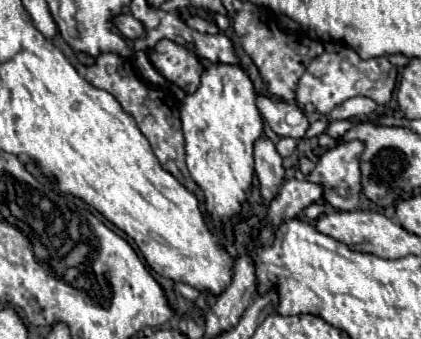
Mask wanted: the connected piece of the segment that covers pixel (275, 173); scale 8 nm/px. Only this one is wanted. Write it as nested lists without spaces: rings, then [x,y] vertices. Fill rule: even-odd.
[[[262,137],[254,145],[254,161],[256,161],[256,175],[260,181],[260,197],[262,201],[270,203],[272,197],[276,197],[276,193],[280,191],[280,185],[284,181],[282,157],[276,153],[274,143]]]

